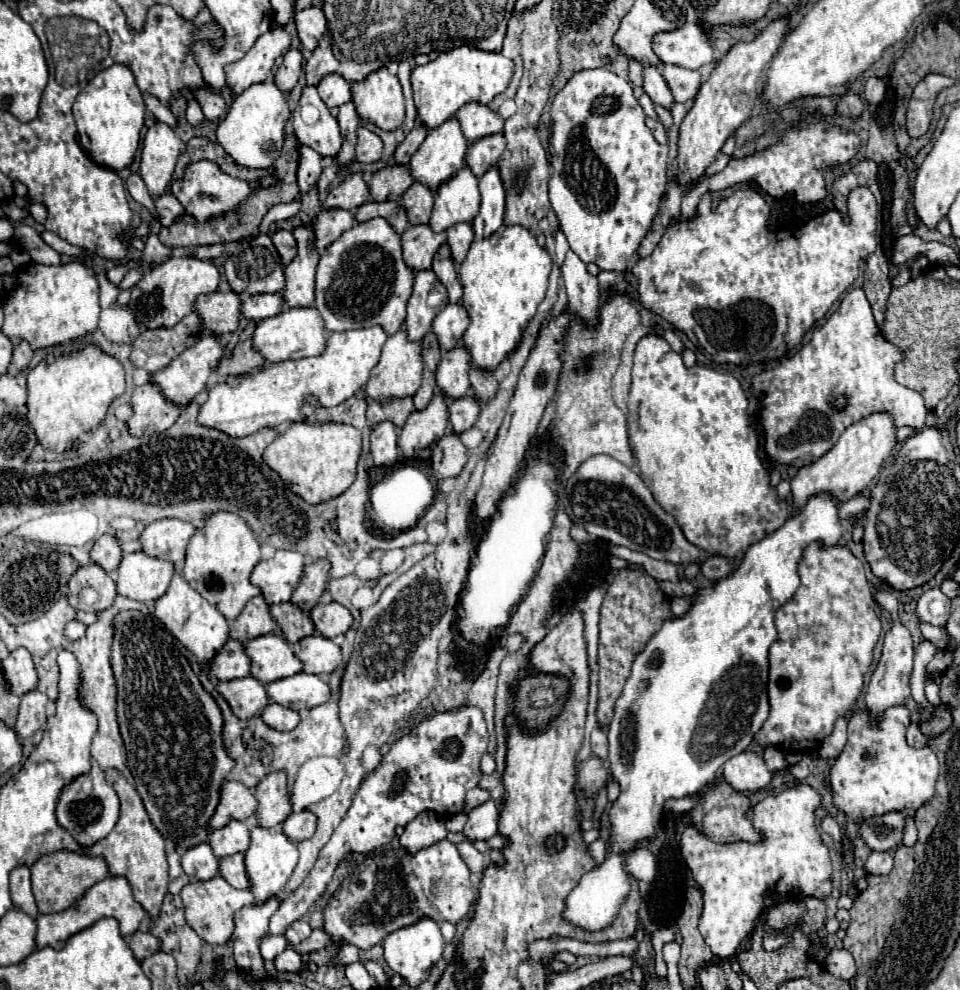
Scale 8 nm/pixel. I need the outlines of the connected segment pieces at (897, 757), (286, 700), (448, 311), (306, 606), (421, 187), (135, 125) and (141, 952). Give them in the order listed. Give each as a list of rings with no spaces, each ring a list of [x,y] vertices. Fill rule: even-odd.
[[[905,706],[889,708],[885,718],[879,722],[875,722],[871,714],[865,712],[851,714],[847,746],[831,766],[831,786],[835,806],[855,822],[893,810],[919,808],[929,798],[933,798],[939,762],[933,750],[915,750],[907,746],[905,732],[909,722],[909,710]],[[865,752],[871,752],[873,758],[867,760],[863,756]]]
[[[297,672],[285,680],[275,680],[267,686],[267,694],[273,702],[291,710],[309,710],[325,704],[331,696],[331,688],[321,676]]]
[[[447,304],[433,320],[433,332],[443,350],[451,350],[461,344],[461,338],[469,326],[469,314],[463,304]]]
[[[317,558],[305,566],[305,576],[303,582],[295,588],[291,602],[297,604],[303,612],[311,612],[311,608],[319,602],[321,594],[327,588],[329,580],[329,560],[327,558]]]
[[[413,182],[401,196],[401,206],[407,210],[409,224],[427,224],[433,210],[433,192],[421,182]]]
[[[113,64],[105,70],[101,70],[99,74],[95,74],[95,78],[89,80],[89,84],[79,92],[79,96],[73,104],[73,116],[77,120],[77,134],[79,134],[79,142],[81,142],[83,150],[89,152],[89,156],[99,166],[105,166],[115,172],[131,166],[133,156],[139,148],[139,132],[141,132],[143,120],[145,120],[145,102],[143,102],[141,90],[137,88],[137,82],[133,80],[133,72],[129,66]]]
[[[137,930],[133,936],[127,938],[127,942],[129,942],[129,946],[131,946],[137,960],[143,960],[143,958],[147,958],[147,956],[161,950],[161,938],[153,936],[151,932]]]

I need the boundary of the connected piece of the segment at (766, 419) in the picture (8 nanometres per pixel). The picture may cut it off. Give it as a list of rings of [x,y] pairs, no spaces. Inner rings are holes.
[[[853,288],[847,292],[847,296],[841,300],[841,306],[829,316],[829,320],[813,332],[813,338],[809,344],[805,344],[795,356],[781,360],[771,370],[759,372],[751,380],[751,392],[761,402],[761,426],[765,430],[765,452],[773,462],[789,464],[795,468],[803,468],[815,460],[819,460],[825,452],[829,452],[839,436],[849,428],[853,422],[859,422],[867,418],[873,412],[889,412],[893,418],[895,428],[911,426],[915,430],[921,430],[925,424],[925,404],[923,396],[917,390],[905,388],[895,382],[893,368],[905,358],[903,350],[885,340],[881,328],[875,324],[869,300],[861,288]],[[835,396],[847,396],[845,408],[835,408],[829,404]]]

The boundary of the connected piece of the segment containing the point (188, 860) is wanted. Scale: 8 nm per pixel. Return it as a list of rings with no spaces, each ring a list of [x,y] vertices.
[[[207,842],[187,850],[181,858],[181,864],[189,878],[211,880],[219,874],[219,858],[213,856],[213,848]]]

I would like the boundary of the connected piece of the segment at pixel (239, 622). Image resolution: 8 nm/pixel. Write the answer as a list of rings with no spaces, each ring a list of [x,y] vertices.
[[[255,596],[253,600],[249,600],[243,612],[231,622],[231,638],[239,642],[249,642],[257,636],[265,636],[275,630],[277,630],[277,624],[263,596]]]

